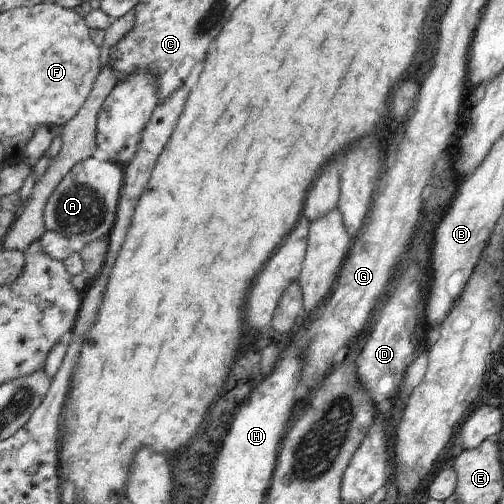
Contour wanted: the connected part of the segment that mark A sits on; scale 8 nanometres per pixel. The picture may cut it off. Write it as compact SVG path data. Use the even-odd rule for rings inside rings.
M93 157L73 166L49 197L44 210L46 228L67 236L77 252L88 243L108 239L114 230L125 180L124 167L115 161L101 161Z

